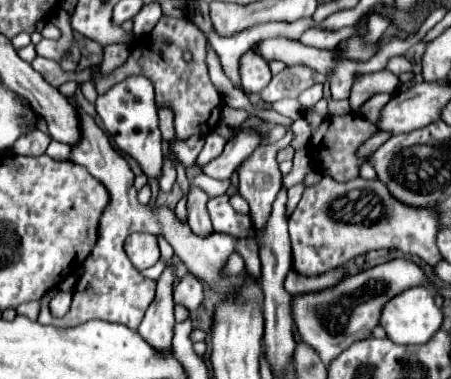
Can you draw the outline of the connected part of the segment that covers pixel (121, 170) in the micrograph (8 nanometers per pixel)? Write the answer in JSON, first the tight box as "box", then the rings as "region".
{"box":[56,97,242,329],"region":[[[70,97],[70,103],[74,105],[74,109],[78,113],[78,121],[82,121],[82,141],[78,145],[72,145],[70,161],[74,165],[82,165],[84,169],[88,169],[90,175],[94,175],[98,181],[102,181],[106,185],[106,189],[110,193],[110,205],[102,215],[98,245],[92,249],[90,257],[84,261],[86,273],[76,283],[70,313],[62,319],[56,319],[56,325],[74,327],[74,325],[86,323],[90,319],[102,319],[102,321],[122,323],[130,329],[138,329],[148,305],[154,299],[156,285],[152,279],[144,279],[124,253],[126,237],[136,231],[162,235],[162,238],[172,245],[174,255],[188,269],[194,269],[202,281],[210,283],[212,291],[216,291],[220,297],[232,295],[242,285],[242,277],[238,275],[238,277],[222,279],[220,269],[222,269],[224,261],[228,259],[228,255],[234,253],[236,239],[226,233],[212,233],[210,237],[198,237],[190,231],[188,223],[180,223],[168,207],[150,209],[148,205],[140,205],[136,199],[136,189],[134,189],[134,173],[130,171],[128,163],[116,153],[116,149],[108,141],[108,135],[96,125],[96,121],[88,113],[84,113],[84,109],[76,103],[74,97]]]}

